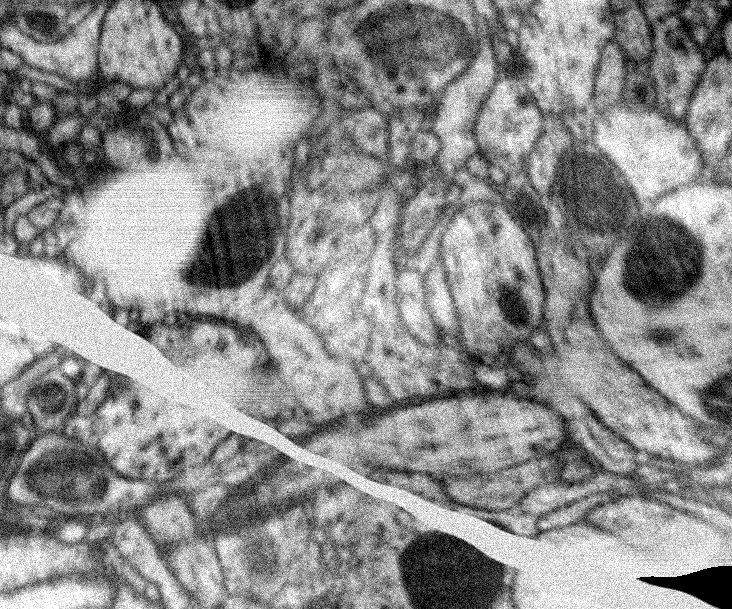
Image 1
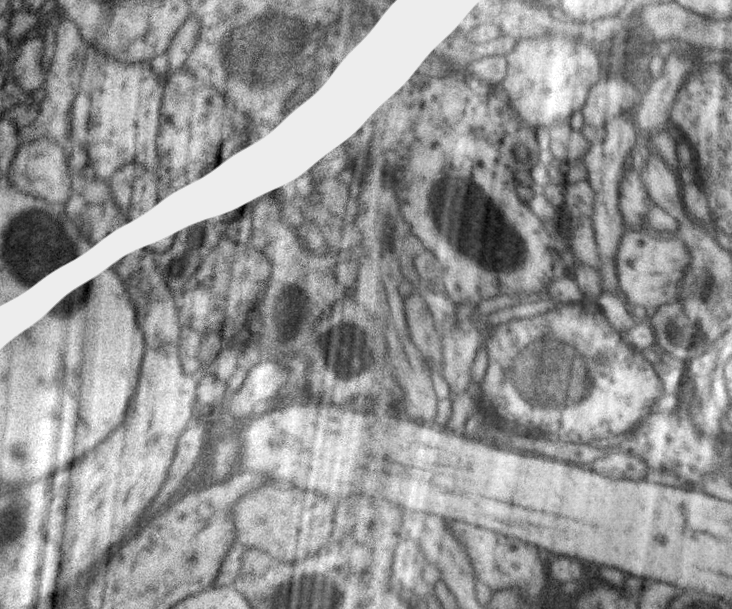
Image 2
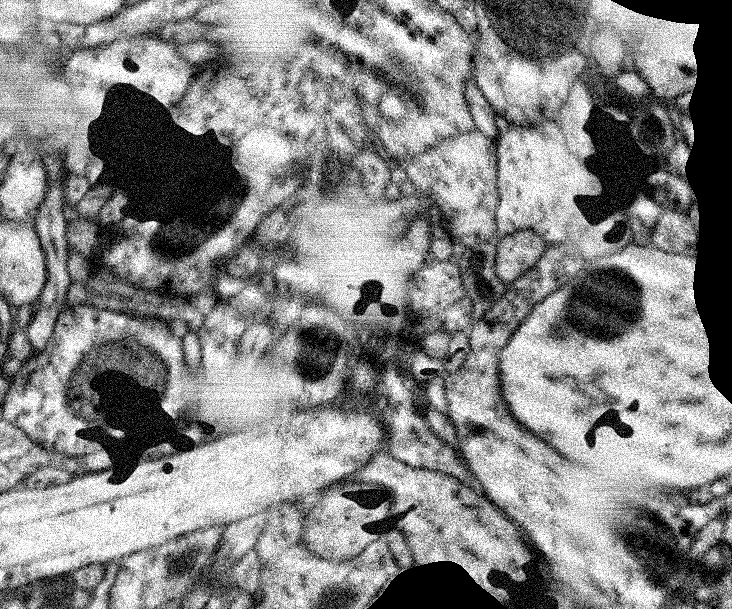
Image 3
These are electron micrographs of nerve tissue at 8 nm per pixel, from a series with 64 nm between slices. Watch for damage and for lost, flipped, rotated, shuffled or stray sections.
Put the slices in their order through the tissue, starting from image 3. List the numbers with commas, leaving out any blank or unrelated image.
3, 2, 1

